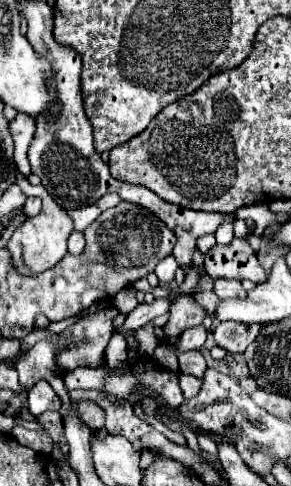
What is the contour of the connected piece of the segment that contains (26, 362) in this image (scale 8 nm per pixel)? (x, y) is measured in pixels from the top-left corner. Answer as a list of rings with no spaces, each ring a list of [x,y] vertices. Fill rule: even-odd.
[[[42,339],[38,341],[30,351],[26,351],[18,363],[16,363],[16,371],[20,375],[20,387],[24,391],[30,391],[32,383],[44,379],[48,381],[54,391],[62,397],[62,403],[64,403],[64,409],[66,409],[66,403],[70,401],[68,397],[68,391],[62,383],[62,379],[56,375],[56,361],[54,361],[54,339]]]

